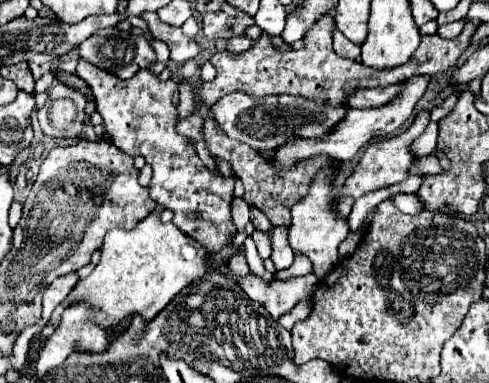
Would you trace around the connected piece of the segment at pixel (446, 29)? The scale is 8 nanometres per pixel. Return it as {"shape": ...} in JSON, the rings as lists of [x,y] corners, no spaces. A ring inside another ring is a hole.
{"shape":[[[462,19],[452,23],[440,25],[438,27],[437,34],[439,34],[439,36],[441,36],[442,38],[455,38],[461,33],[466,22],[466,19]]]}

